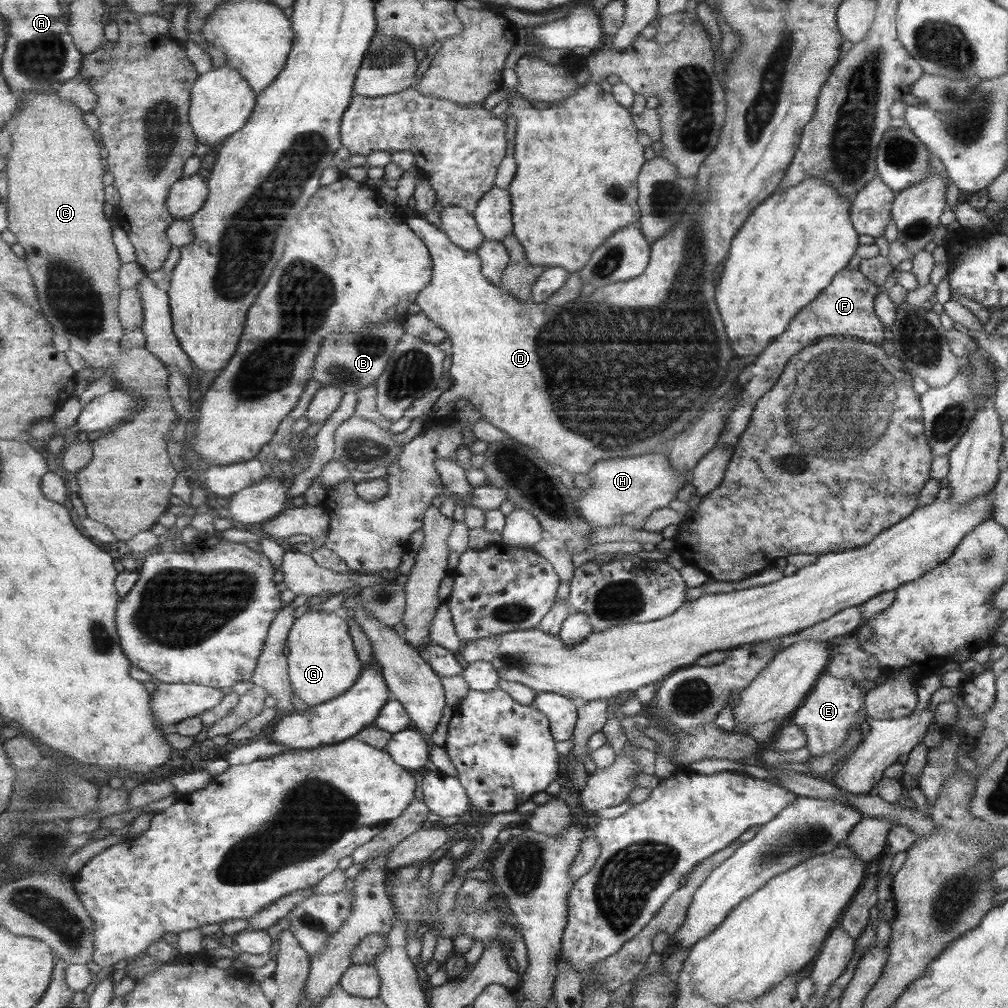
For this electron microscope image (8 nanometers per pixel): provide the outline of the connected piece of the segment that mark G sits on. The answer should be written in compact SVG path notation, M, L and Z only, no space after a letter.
M308 611L294 623L289 637L289 664L295 693L310 707L323 705L353 689L365 663L352 639L351 626L338 612Z

